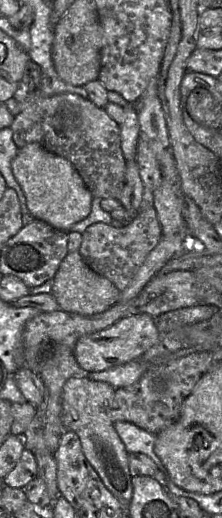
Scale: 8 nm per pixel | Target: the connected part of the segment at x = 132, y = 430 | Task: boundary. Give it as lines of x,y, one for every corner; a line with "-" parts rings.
117,421
114,428
124,443
127,452
143,453
149,456
158,468
165,474
168,481
172,481
168,469
154,451
157,435
150,433
133,423

